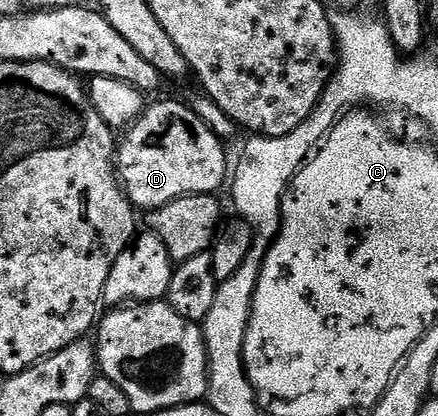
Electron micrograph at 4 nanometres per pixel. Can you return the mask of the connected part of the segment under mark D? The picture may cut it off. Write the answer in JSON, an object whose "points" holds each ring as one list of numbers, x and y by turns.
{"points":[[156,102,147,107,144,113,127,127,128,134,119,143,114,163,121,186,133,207,140,212,161,210,179,198,188,198,191,194,216,194,219,186,225,185,230,174,230,162,224,155,225,143,202,121,191,105,180,102]]}

